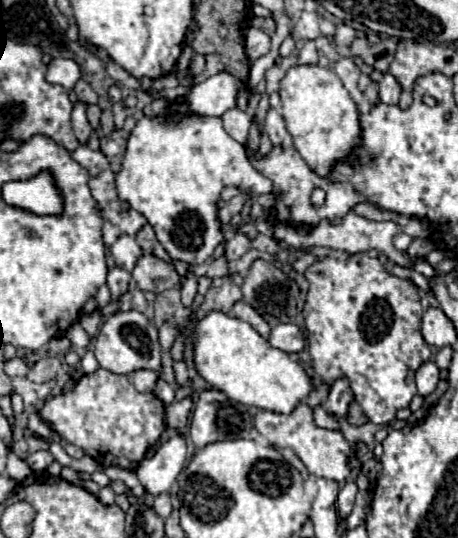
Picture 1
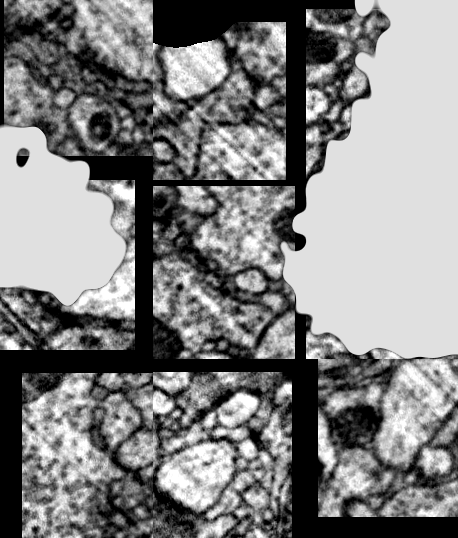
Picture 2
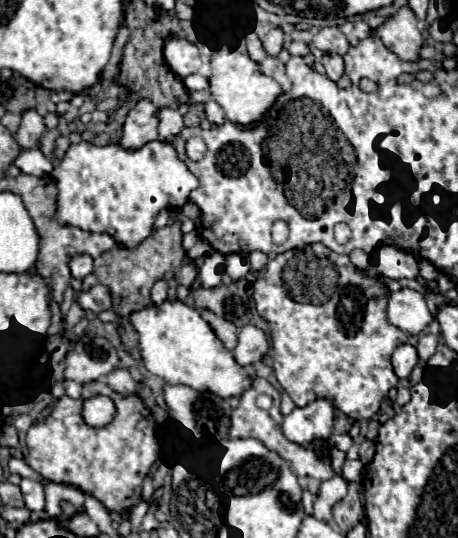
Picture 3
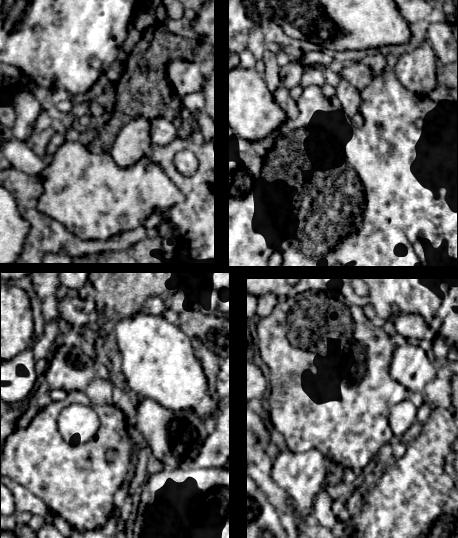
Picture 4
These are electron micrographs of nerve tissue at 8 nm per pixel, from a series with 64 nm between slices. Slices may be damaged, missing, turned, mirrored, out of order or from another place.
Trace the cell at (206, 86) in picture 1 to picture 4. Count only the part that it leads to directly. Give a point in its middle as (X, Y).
(133, 142)

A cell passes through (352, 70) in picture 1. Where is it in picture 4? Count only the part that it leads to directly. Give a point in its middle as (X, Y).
(287, 103)

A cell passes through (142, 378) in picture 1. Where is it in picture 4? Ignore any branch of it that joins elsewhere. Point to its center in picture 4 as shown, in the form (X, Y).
(100, 392)

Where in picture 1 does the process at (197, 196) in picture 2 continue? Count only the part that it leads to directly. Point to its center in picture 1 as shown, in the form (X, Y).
(340, 398)

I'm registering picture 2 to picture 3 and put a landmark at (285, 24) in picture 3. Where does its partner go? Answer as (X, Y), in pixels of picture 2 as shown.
(270, 506)

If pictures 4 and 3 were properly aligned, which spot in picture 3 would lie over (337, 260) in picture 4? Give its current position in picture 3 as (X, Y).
(339, 224)

